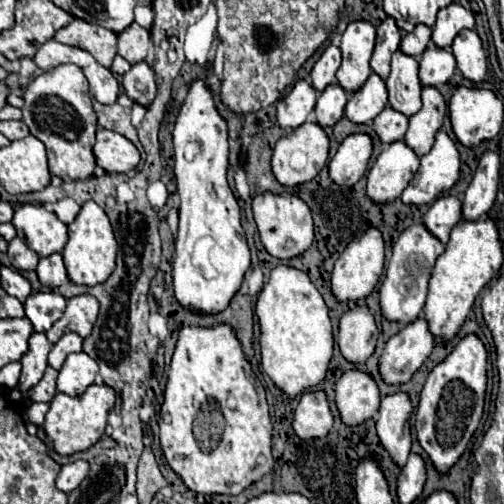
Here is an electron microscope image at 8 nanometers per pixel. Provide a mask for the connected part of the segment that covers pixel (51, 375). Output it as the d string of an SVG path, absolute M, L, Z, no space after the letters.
M51 366L45 370L45 376L41 378L41 382L27 392L27 398L31 398L33 402L51 402L53 396L57 394L55 390L55 380L57 380L57 370L53 370Z

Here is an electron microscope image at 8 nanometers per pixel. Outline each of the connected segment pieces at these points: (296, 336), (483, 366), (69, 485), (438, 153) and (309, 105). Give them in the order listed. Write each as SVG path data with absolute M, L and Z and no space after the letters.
M285 264L275 266L257 298L255 312L261 326L261 368L273 384L289 398L295 398L323 382L333 356L333 330L329 308L305 272Z
M473 334L465 336L455 346L455 350L429 372L417 406L415 432L421 448L427 452L429 460L433 462L439 474L447 474L451 466L457 464L473 432L477 430L479 420L483 416L485 388L487 388L487 352L483 342Z
M77 460L73 464L67 464L61 468L59 476L57 476L57 488L65 494L69 494L71 490L75 490L83 478L89 474L89 464L83 460Z
M439 130L433 148L421 158L419 170L401 194L401 202L419 206L437 200L459 180L459 166L461 160L455 142L443 130Z
M299 80L293 90L277 102L277 124L283 130L295 130L297 126L305 124L307 116L315 108L317 90L311 88L305 80Z

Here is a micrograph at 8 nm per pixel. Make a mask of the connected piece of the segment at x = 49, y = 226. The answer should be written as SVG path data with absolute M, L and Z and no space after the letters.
M23 204L15 210L11 224L15 226L17 236L39 256L63 252L63 246L67 244L67 224L41 204Z

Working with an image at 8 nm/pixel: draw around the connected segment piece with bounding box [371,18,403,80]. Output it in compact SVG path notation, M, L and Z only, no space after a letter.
M393 18L383 20L381 26L377 28L377 44L375 44L375 52L371 58L371 68L383 80L389 76L389 62L391 62L393 52L399 50L401 38L403 38L403 34L397 28Z

